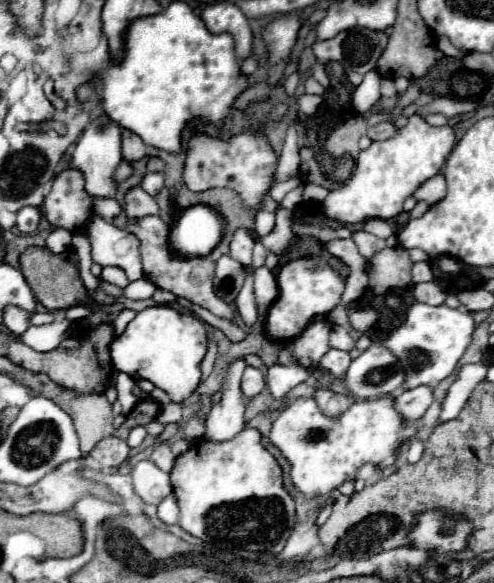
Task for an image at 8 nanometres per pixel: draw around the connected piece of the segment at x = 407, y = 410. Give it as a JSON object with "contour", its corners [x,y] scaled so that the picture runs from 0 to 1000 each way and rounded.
{"contour":[[[844,662],[804,676],[800,700],[824,724],[840,724],[864,707],[872,690],[877,690],[877,666]]]}

